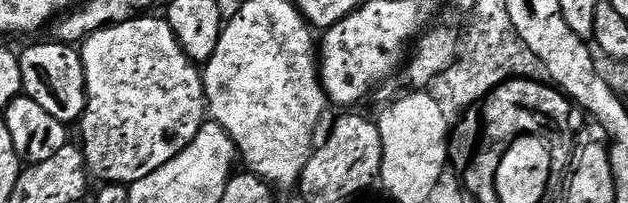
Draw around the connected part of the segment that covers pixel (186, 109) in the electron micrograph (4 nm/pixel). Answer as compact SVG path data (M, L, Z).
M141 16L117 26L108 26L91 34L78 51L85 66L87 94L84 115L78 123L79 141L89 171L95 177L97 174L101 183L131 184L146 180L150 172L158 172L162 164L170 164L170 160L186 149L194 136L198 136L206 121L202 70L188 59L178 44L167 17Z

